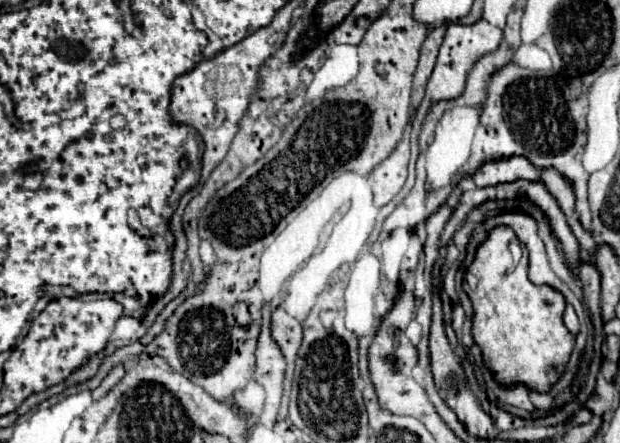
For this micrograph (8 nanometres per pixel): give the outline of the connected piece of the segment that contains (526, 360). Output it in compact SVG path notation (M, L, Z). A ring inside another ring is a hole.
M509 227L493 229L489 239L477 249L473 267L469 267L469 275L475 275L477 279L477 285L467 287L475 309L473 339L483 351L485 367L493 373L499 385L513 387L521 383L531 391L547 393L561 379L575 347L575 337L563 325L563 295L553 287L539 287L529 281L525 255L513 271L503 267L503 263L499 265L499 259L507 259L509 255L509 251L501 247L507 247L513 239Z

